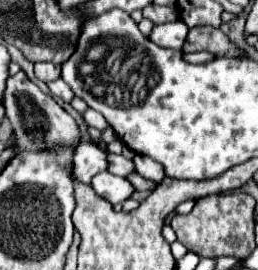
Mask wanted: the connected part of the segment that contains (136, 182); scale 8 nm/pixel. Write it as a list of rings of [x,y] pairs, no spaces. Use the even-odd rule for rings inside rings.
[[[137,172],[130,174],[127,180],[135,187],[136,191],[153,191],[158,186],[158,184],[140,176]]]

